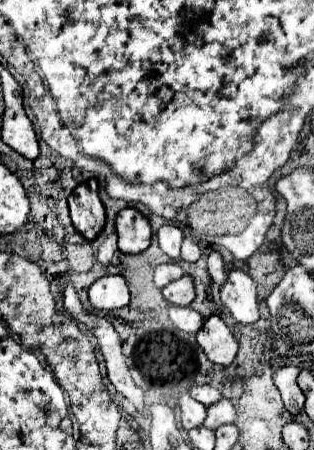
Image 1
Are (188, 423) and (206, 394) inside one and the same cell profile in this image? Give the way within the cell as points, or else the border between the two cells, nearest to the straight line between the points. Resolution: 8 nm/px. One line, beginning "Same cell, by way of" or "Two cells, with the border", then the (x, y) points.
Two cells, with the border (191, 395), (193, 399), (196, 399), (197, 401), (199, 401), (199, 403), (202, 403), (206, 408)

